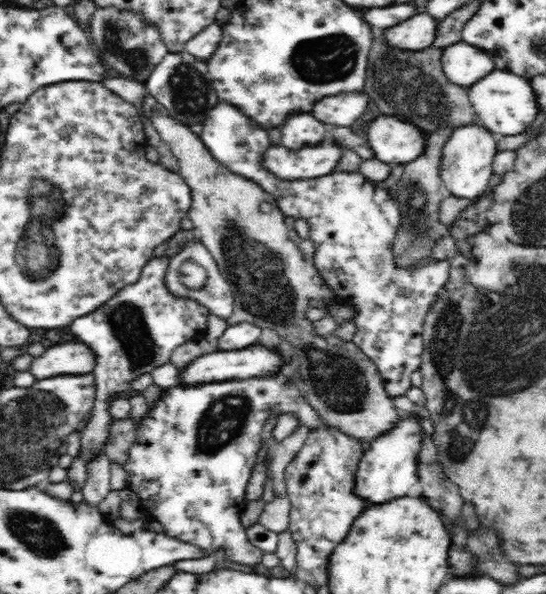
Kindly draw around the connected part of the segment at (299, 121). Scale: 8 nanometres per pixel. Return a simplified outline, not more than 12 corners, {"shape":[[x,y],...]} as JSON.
{"shape":[[297,113],[281,125],[289,150],[325,140],[325,123]]}

